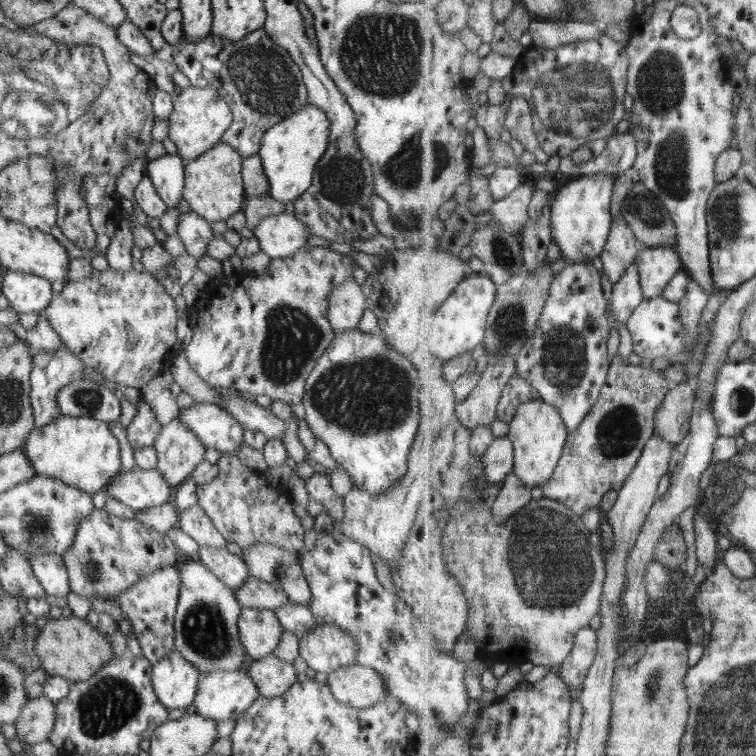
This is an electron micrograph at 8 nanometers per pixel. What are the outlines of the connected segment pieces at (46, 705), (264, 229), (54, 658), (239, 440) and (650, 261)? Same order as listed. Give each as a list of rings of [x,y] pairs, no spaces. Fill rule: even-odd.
[[[44,695],[29,699],[15,722],[20,741],[29,745],[44,742],[56,722],[55,702]]]
[[[294,213],[264,215],[253,230],[259,240],[261,251],[271,259],[292,256],[307,244],[311,232]]]
[[[64,618],[64,620],[50,620],[46,624],[46,628],[35,639],[35,652],[40,657],[42,669],[49,676],[64,677],[72,683],[76,683],[90,680],[109,660],[115,658],[110,644],[110,639],[105,634],[100,633],[96,627],[90,626],[87,620]]]
[[[195,403],[188,409],[179,408],[176,417],[194,432],[205,448],[238,455],[244,442],[244,428],[224,407]]]
[[[643,245],[637,260],[647,298],[664,295],[668,285],[686,269],[683,256],[674,245]]]

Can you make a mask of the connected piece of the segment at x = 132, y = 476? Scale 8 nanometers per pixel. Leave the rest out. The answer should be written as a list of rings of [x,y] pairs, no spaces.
[[[135,466],[128,472],[121,470],[113,476],[104,492],[137,513],[146,508],[172,503],[174,491],[175,488],[157,469],[145,470]]]

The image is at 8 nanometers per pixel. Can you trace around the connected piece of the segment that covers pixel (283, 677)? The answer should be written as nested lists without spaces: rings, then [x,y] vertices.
[[[276,655],[251,660],[245,671],[251,676],[259,694],[266,699],[282,696],[297,682],[293,663],[283,661]]]

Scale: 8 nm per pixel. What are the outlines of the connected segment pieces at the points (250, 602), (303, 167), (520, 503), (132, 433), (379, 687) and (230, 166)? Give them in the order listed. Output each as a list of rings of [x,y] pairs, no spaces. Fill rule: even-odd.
[[[249,576],[248,580],[235,591],[234,598],[240,608],[256,608],[276,611],[290,602],[288,595],[275,584]]]
[[[307,103],[296,114],[271,126],[260,141],[260,155],[269,180],[270,196],[282,203],[295,201],[311,184],[316,165],[328,148],[330,119],[324,111]]]
[[[518,474],[510,475],[503,483],[500,495],[493,505],[495,520],[500,524],[508,522],[534,500],[533,486],[526,484]]]
[[[140,399],[137,406],[136,415],[126,429],[127,438],[133,449],[154,446],[161,431],[161,424],[146,400]]]
[[[352,664],[328,675],[335,699],[350,707],[368,708],[390,698],[383,678],[373,668]]]
[[[222,141],[202,156],[186,161],[183,199],[190,204],[192,212],[212,223],[213,221],[226,221],[232,214],[242,211],[247,199],[241,173],[242,161],[243,157],[240,153]]]

